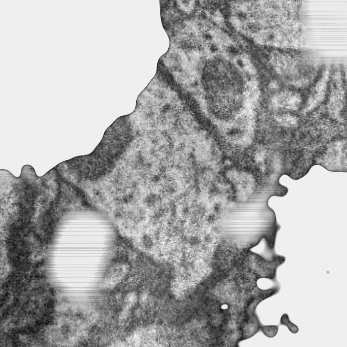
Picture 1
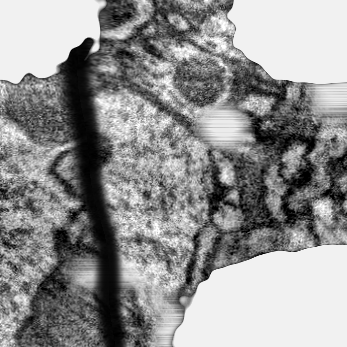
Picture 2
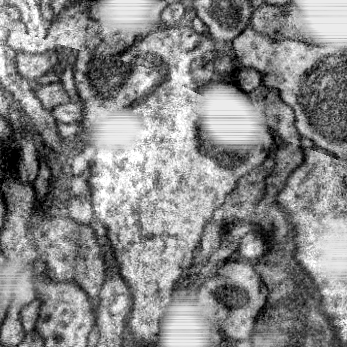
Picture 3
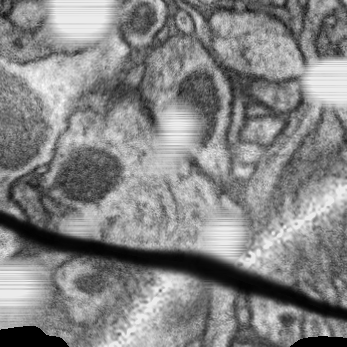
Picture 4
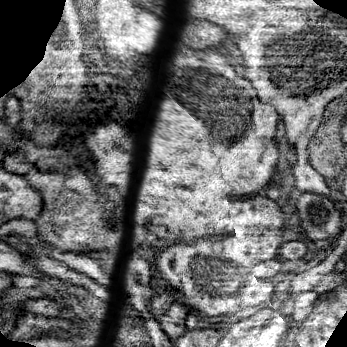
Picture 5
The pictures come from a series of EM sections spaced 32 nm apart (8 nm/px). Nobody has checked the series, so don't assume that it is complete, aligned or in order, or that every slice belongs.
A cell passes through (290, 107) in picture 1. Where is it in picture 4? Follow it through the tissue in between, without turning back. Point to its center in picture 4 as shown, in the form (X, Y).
(262, 131)

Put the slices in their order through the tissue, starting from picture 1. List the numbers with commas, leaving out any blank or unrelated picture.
1, 5, 4, 3, 2

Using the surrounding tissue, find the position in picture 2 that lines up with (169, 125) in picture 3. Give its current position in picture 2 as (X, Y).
(138, 136)

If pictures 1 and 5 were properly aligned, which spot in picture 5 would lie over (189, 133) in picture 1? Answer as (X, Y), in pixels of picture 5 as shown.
(193, 219)

